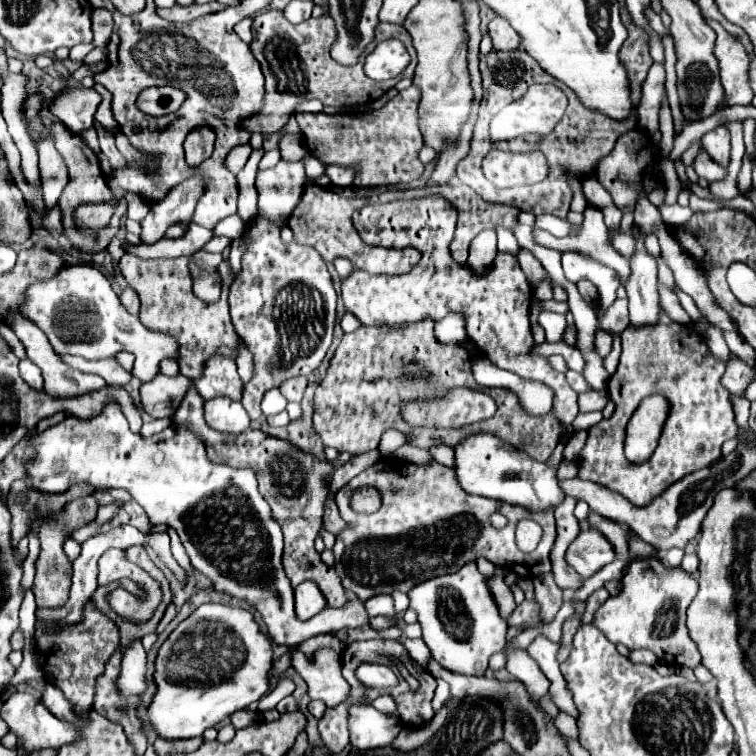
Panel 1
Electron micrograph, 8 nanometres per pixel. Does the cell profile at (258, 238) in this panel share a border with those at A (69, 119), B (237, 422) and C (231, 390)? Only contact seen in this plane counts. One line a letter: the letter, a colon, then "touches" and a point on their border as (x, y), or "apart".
A: apart
B: touches (246, 411)
C: touches (242, 391)

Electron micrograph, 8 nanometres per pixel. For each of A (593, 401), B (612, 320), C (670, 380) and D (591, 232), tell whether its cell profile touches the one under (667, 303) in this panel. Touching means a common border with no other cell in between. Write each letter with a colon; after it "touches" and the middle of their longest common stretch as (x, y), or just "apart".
A: apart
B: apart
C: touches (673, 319)
D: apart

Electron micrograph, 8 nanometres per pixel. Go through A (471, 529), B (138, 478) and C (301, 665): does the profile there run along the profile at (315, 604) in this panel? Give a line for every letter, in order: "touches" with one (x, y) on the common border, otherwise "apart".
A: apart
B: touches (297, 615)
C: apart

